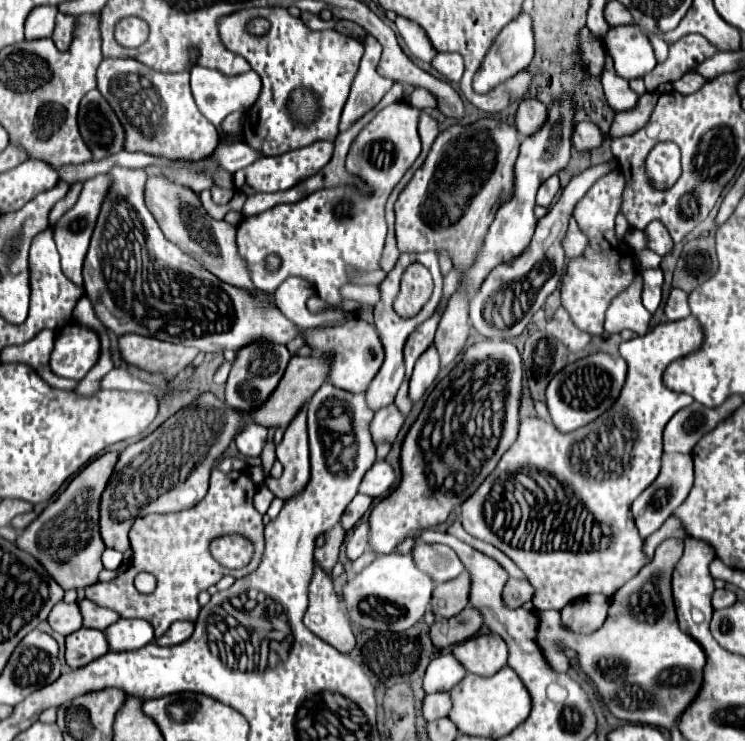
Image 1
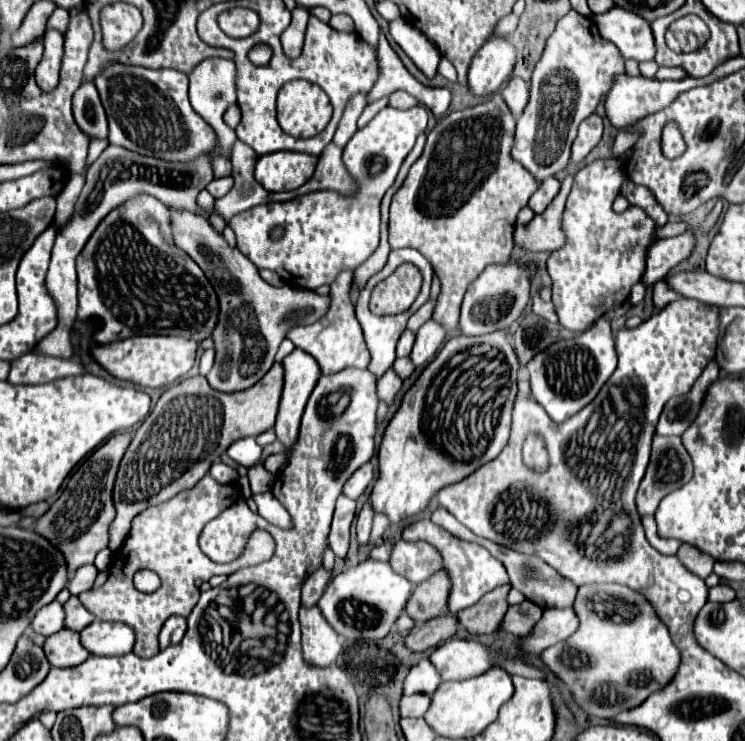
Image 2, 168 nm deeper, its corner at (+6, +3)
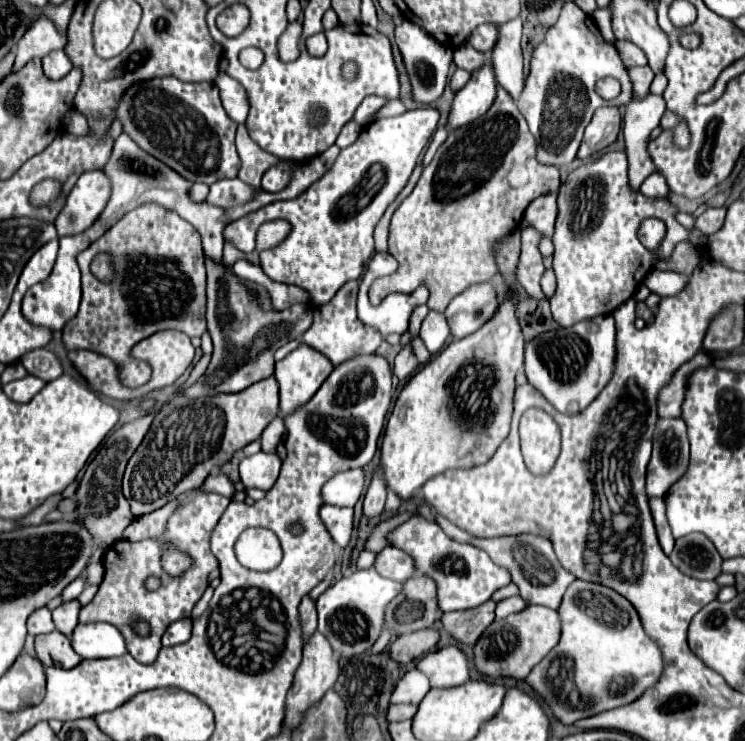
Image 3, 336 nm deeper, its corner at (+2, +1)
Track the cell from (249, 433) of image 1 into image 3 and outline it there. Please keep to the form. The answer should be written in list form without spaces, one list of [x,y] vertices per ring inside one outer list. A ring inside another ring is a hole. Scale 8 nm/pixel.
[[[257,452],[253,456],[247,456],[239,464],[239,474],[241,482],[247,488],[259,488],[259,490],[269,490],[281,470],[281,460],[277,454],[267,454],[267,452]]]

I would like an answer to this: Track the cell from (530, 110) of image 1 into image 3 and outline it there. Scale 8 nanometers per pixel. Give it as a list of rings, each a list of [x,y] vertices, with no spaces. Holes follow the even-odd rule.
[[[521,18],[499,24],[497,34],[497,44],[491,50],[495,78],[513,96],[513,100],[517,100],[525,82],[521,56]]]

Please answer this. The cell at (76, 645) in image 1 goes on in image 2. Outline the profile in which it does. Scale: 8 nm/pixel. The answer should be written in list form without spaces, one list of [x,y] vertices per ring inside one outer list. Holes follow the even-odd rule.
[[[59,630],[57,634],[51,634],[45,640],[43,646],[47,660],[51,666],[77,666],[81,662],[85,662],[91,652],[81,644],[81,636],[75,630]]]

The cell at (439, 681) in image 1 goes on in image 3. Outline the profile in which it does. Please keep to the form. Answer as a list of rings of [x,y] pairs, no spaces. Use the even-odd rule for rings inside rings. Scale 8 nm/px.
[[[409,670],[395,686],[391,694],[391,704],[419,704],[429,692],[429,680],[417,670]]]

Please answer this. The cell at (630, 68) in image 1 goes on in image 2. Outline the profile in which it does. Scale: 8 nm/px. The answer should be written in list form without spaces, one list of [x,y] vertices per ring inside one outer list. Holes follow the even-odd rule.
[[[615,6],[613,10],[595,16],[595,24],[599,28],[599,34],[605,40],[613,42],[625,60],[653,60],[655,42],[651,26],[645,20]]]

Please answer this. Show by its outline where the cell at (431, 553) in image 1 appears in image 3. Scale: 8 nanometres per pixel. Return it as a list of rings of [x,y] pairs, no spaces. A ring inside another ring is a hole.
[[[387,546],[377,554],[373,568],[383,578],[391,578],[395,582],[405,582],[407,578],[411,578],[415,574],[415,568],[413,568],[413,562],[409,560],[409,556],[405,556],[405,552],[401,552],[399,548],[393,548],[393,546]]]

